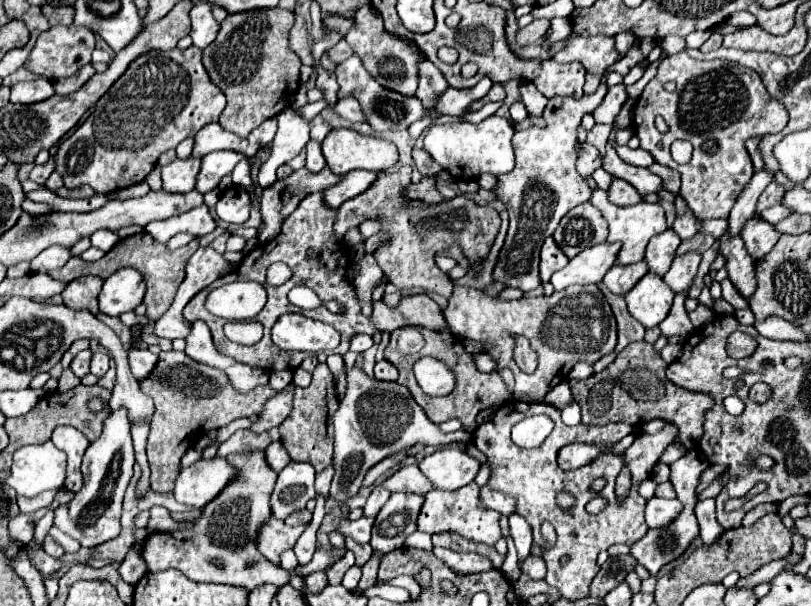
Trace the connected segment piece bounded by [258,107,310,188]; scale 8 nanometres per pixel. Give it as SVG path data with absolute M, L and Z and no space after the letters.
M291 107L286 108L276 116L278 132L272 142L272 154L266 160L266 164L260 170L258 184L266 188L268 184L276 182L276 170L278 166L290 162L308 142L310 138L310 126L308 122Z

